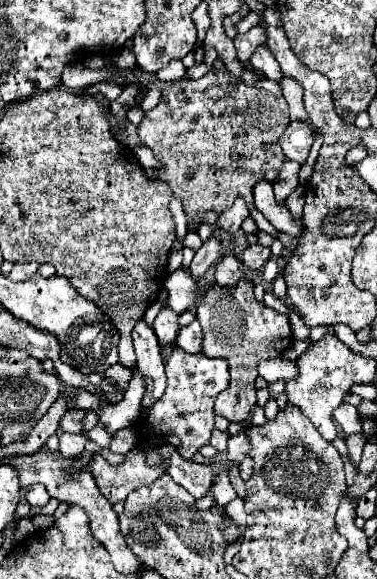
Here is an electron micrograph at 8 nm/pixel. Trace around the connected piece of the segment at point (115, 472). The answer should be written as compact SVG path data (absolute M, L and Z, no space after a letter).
M134 447L130 453L126 453L126 461L118 467L108 465L104 457L96 453L94 459L88 463L88 471L110 503L124 501L130 491L142 485L150 485L160 475L164 475L162 467L146 467L140 447Z

